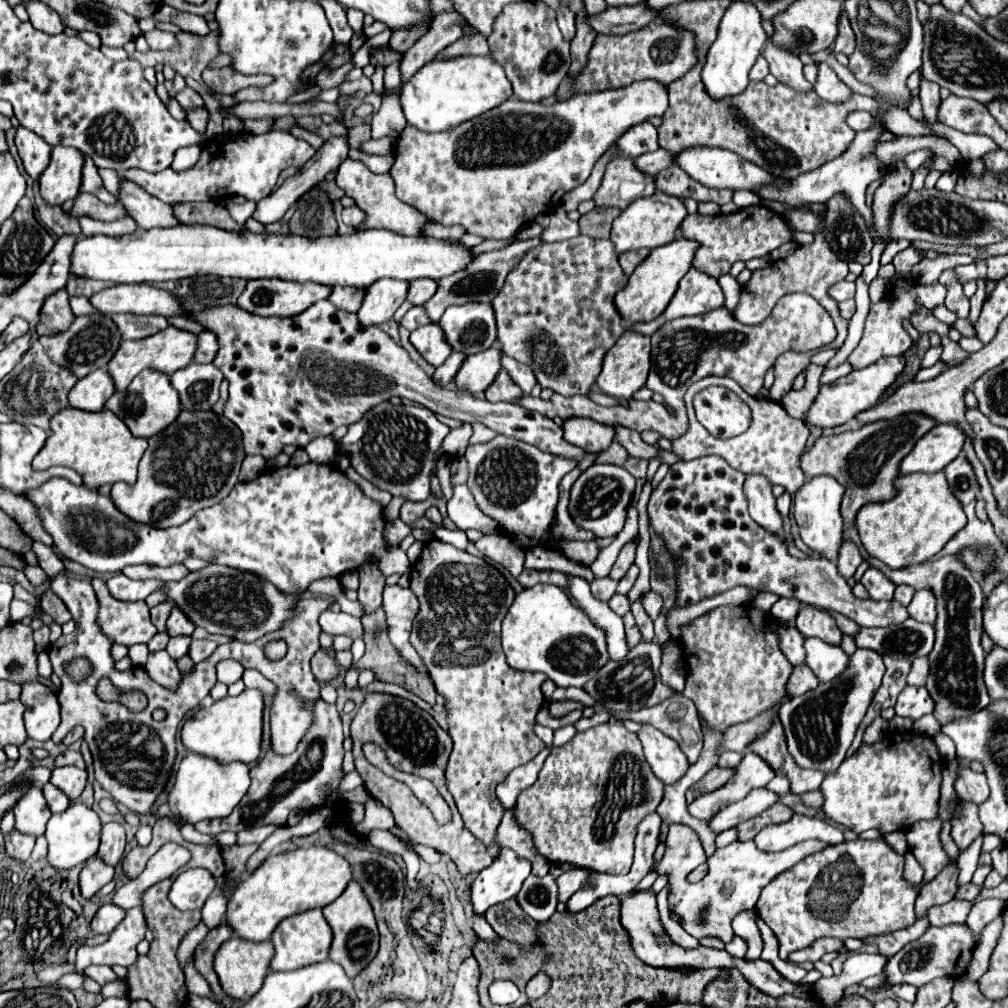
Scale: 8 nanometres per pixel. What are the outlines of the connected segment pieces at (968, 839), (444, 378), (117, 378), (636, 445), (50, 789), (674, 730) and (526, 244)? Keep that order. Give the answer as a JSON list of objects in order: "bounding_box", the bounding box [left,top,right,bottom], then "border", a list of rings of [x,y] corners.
[{"bounding_box":[952,802,982,852],"border":[[[966,802],[966,808],[962,808],[962,816],[958,820],[952,820],[952,838],[958,850],[964,852],[980,834],[982,822],[978,820],[978,806]]]},{"bounding_box":[432,352,466,386],"border":[[[452,352],[452,356],[450,356],[442,366],[436,368],[432,380],[434,380],[438,386],[446,386],[448,382],[454,382],[454,376],[456,376],[456,372],[460,370],[460,366],[464,364],[464,360],[466,360],[466,354],[464,354],[464,352]]]},{"bounding_box":[108,326,198,390],"border":[[[168,326],[166,330],[162,330],[162,332],[154,334],[154,336],[142,338],[142,340],[124,340],[122,342],[122,348],[114,354],[114,360],[110,360],[108,372],[114,378],[116,388],[118,390],[126,390],[128,384],[134,380],[134,376],[138,372],[142,372],[144,368],[154,368],[158,372],[172,374],[172,372],[188,366],[194,360],[196,342],[198,342],[198,336],[196,334],[182,332],[182,330],[174,328],[174,326]]]},{"bounding_box":[616,426,658,460],"border":[[[616,426],[616,440],[628,450],[630,456],[634,458],[642,458],[642,460],[652,460],[658,456],[658,448],[650,446],[646,442],[642,442],[640,434],[622,426]]]},{"bounding_box":[44,782,70,814],"border":[[[50,782],[44,784],[44,796],[46,796],[48,808],[50,808],[52,814],[58,814],[58,812],[62,812],[62,810],[66,810],[70,806],[70,798]]]},{"bounding_box":[611,694,702,764],"border":[[[672,694],[666,698],[662,704],[654,708],[642,708],[642,710],[611,711],[618,720],[632,720],[634,722],[644,722],[650,724],[658,730],[662,730],[666,736],[678,742],[682,752],[686,754],[690,764],[696,764],[702,752],[702,724],[698,718],[698,712],[690,700],[682,694]]]},{"bounding_box":[424,238,540,322],"border":[[[532,238],[532,240],[514,240],[510,246],[502,248],[502,250],[492,250],[492,252],[484,252],[480,256],[476,256],[470,264],[466,264],[460,272],[454,272],[452,276],[446,276],[442,280],[438,280],[438,290],[436,294],[424,304],[424,310],[428,314],[428,318],[432,322],[438,322],[440,316],[444,314],[444,310],[448,306],[454,304],[466,304],[466,302],[492,302],[494,296],[498,294],[498,290],[502,288],[504,280],[506,280],[506,272],[510,272],[510,268],[514,264],[518,264],[520,256],[524,256],[526,250],[534,248],[534,244],[540,244],[540,238]]]}]

